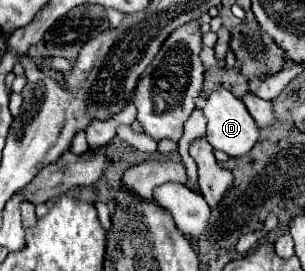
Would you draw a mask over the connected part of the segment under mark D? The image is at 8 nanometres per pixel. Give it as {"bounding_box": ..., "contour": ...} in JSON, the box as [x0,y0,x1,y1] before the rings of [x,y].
{"bounding_box":[202,90,258,156],"contour":[[[214,90],[208,98],[206,98],[206,106],[202,108],[208,126],[206,126],[206,140],[214,150],[222,150],[228,156],[242,156],[246,154],[258,140],[258,126],[254,122],[254,118],[248,114],[246,106],[242,100],[238,100],[232,92],[228,90]]]}

